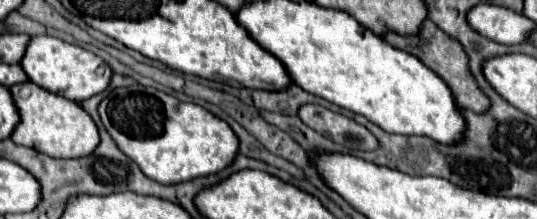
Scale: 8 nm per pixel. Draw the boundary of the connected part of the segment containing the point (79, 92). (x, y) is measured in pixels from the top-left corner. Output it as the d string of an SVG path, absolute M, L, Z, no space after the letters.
M34 36L26 48L26 54L22 58L22 68L28 74L32 82L36 82L40 88L46 88L54 94L60 94L68 100L84 102L94 94L100 94L108 88L112 80L112 68L96 54L76 46L68 44L60 38L52 36Z

